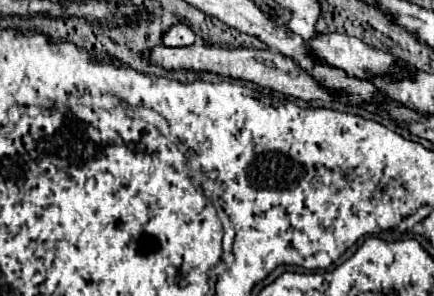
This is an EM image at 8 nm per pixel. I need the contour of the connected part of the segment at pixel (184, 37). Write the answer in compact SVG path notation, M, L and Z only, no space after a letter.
M179 23L166 32L163 43L167 47L183 47L192 45L195 39L195 33L186 25Z

